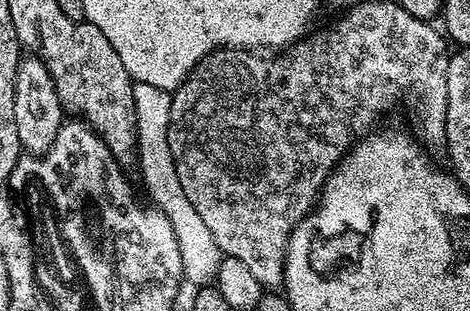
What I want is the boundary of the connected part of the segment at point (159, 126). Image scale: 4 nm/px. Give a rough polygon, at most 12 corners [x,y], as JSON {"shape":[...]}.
{"shape":[[134,86],[136,165],[170,220],[182,276],[217,282],[220,253],[168,147],[171,90]]}

